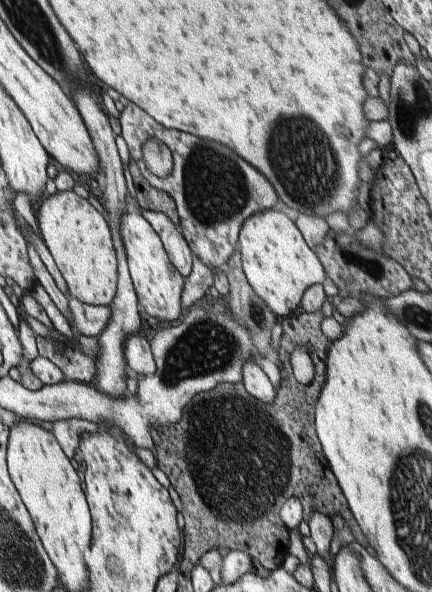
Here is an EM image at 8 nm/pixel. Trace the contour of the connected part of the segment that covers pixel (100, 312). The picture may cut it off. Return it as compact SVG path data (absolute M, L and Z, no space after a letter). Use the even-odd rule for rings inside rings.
M75 297L68 298L69 308L75 318L75 326L85 336L98 337L106 330L112 318L112 308L103 305L88 305Z

